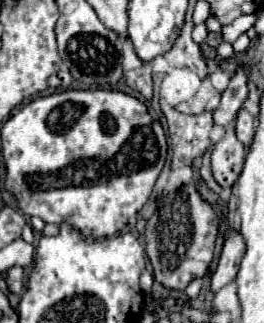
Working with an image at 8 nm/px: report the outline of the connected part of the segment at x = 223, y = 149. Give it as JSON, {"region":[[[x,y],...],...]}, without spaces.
{"region":[[[233,124],[227,128],[225,136],[211,150],[211,168],[215,180],[227,188],[239,178],[245,162],[245,146],[237,140]]]}

